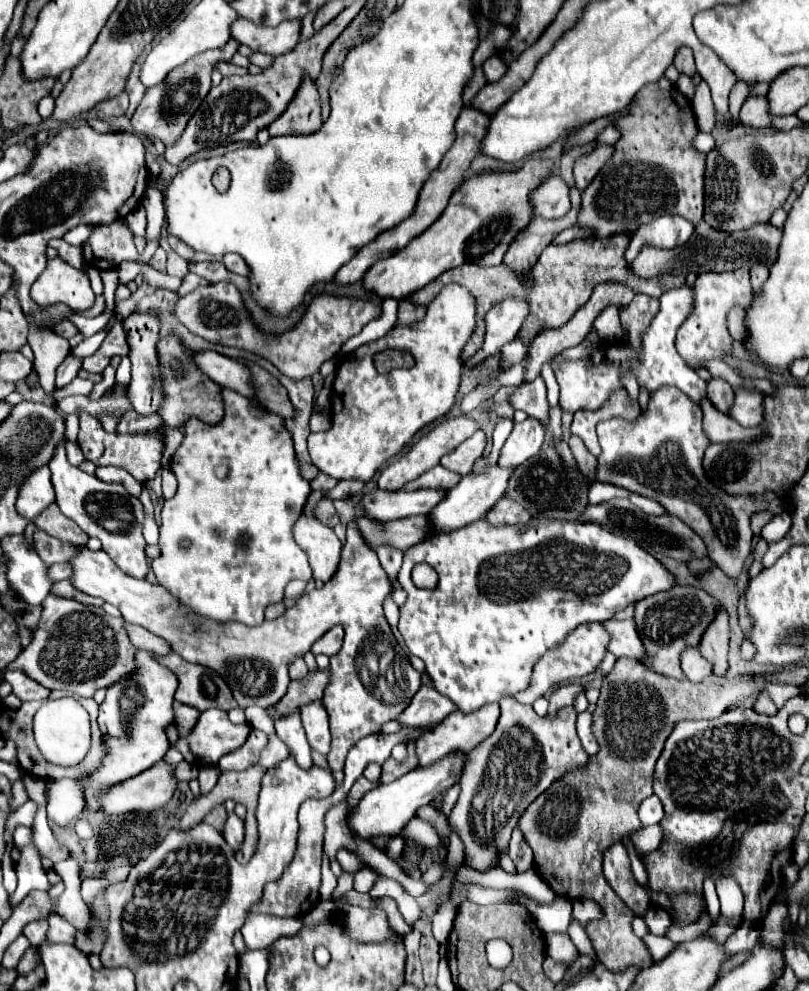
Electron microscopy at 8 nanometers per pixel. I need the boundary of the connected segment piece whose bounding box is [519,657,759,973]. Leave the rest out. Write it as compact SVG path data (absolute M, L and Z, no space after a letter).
M621 657L599 691L601 695L593 713L593 733L599 743L597 755L589 757L589 763L583 767L567 771L543 791L525 809L519 827L533 849L539 875L557 895L565 899L591 899L601 907L603 917L589 921L585 931L599 961L607 969L621 973L627 967L651 967L653 957L643 939L633 935L633 911L603 877L603 851L611 843L625 839L633 829L641 829L637 807L641 799L653 795L655 761L673 727L685 719L713 719L747 695L759 693L759 685L737 683L733 687L715 687L687 679L669 679L649 671L637 659Z

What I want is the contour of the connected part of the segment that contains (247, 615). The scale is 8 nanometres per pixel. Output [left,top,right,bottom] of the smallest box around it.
[151,387,311,627]

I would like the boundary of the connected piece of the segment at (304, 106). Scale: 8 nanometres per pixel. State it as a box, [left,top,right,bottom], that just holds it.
[269,79,321,137]

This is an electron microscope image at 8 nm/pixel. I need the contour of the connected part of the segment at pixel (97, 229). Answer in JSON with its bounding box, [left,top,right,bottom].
[85,219,139,269]

